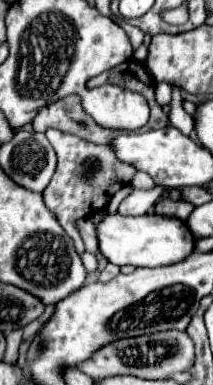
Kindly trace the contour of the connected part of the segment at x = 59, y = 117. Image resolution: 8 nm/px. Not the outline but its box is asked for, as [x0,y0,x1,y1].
[33,94,117,144]

